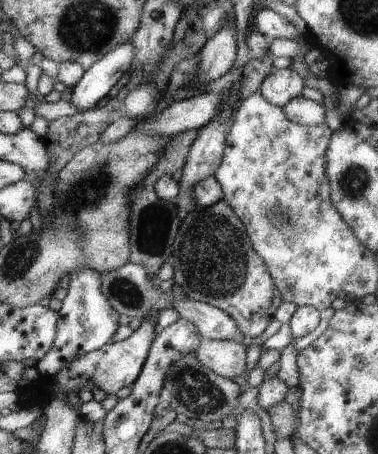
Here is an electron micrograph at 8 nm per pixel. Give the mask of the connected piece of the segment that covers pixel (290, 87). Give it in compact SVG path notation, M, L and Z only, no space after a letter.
M289 67L282 70L273 69L262 82L259 92L267 102L282 108L292 98L301 96L304 88L305 80Z

